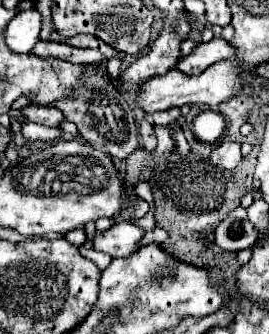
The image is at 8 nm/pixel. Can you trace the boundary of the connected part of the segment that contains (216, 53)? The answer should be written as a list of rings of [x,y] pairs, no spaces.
[[[213,37],[209,43],[199,43],[187,57],[177,63],[177,69],[187,75],[197,75],[205,71],[211,63],[229,59],[235,55],[235,49],[229,47],[229,41],[223,37]]]

